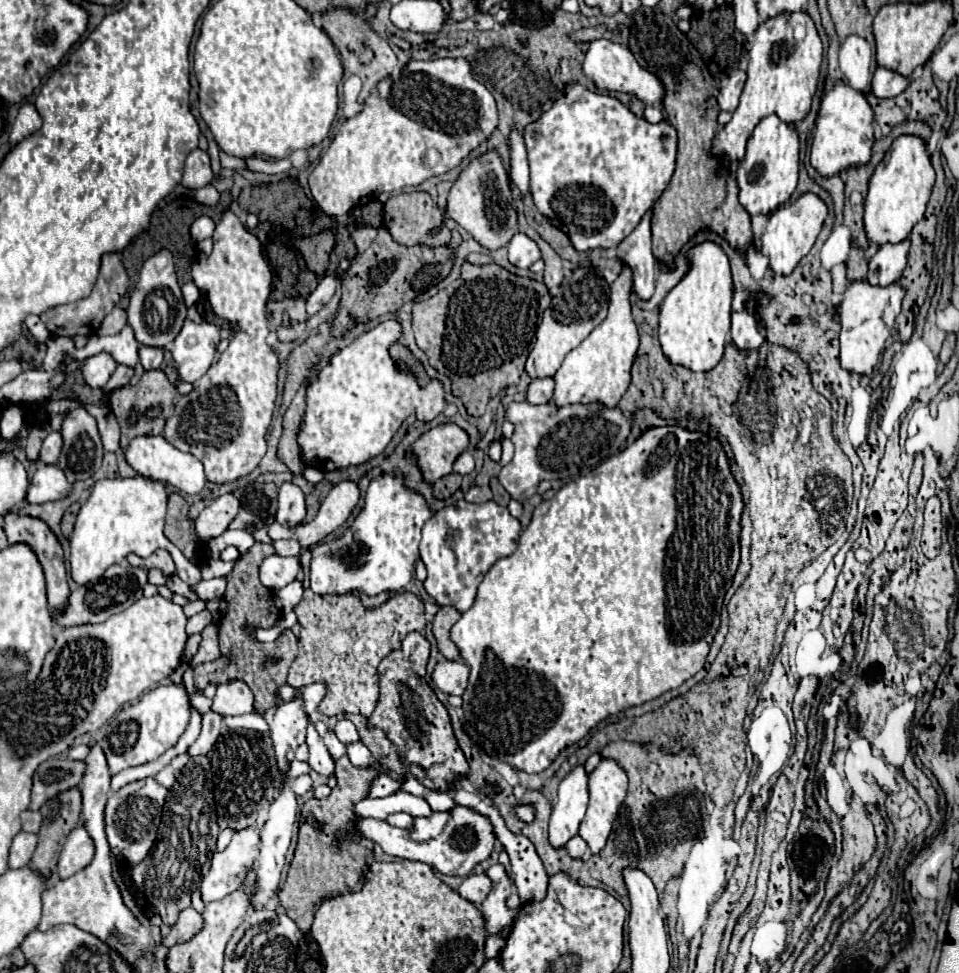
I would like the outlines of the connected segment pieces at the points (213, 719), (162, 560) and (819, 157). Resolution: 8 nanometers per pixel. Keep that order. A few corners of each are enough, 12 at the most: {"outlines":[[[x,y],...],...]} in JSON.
{"outlines":[[[207,711],[189,755],[207,755],[221,735],[223,717]],[[159,549],[147,559],[129,555],[135,567],[175,573],[175,563],[167,549]],[[837,81],[823,95],[811,165],[823,177],[871,161],[873,109]]]}

